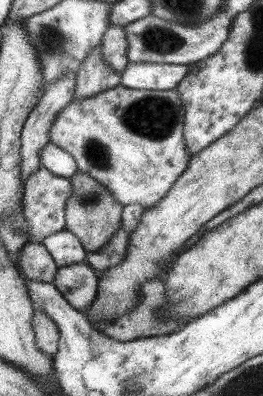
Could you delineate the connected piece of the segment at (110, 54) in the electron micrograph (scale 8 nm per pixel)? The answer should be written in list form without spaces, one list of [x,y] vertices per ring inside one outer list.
[[[109,25],[102,38],[99,47],[101,48],[103,57],[107,65],[120,74],[128,63],[126,56],[128,41],[124,27]]]

